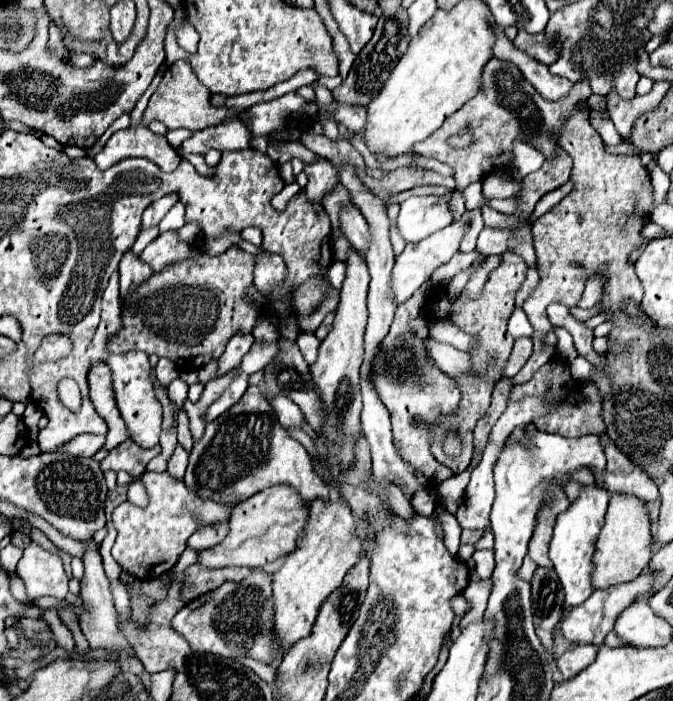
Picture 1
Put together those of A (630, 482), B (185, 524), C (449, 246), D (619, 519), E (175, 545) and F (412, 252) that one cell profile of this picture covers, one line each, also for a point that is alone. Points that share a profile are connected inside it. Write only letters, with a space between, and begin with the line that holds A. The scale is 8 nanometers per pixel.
A
B E
C F
D

